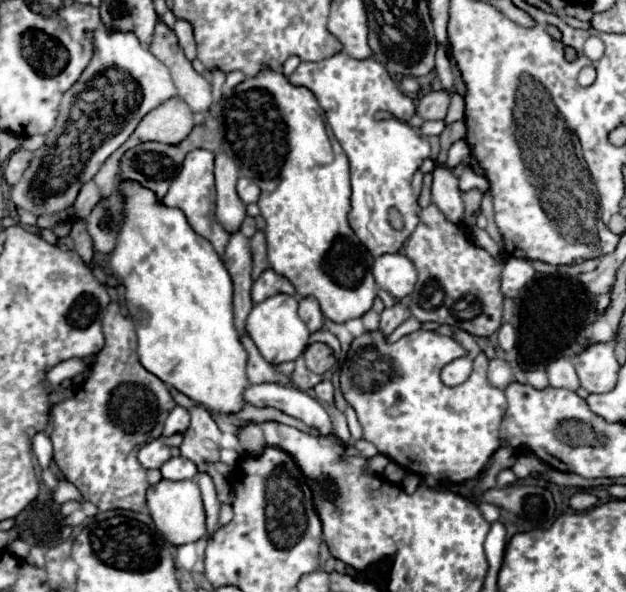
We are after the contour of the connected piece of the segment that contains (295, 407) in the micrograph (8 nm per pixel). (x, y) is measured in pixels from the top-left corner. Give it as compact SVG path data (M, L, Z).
M262 383L262 385L250 385L244 393L246 401L254 407L274 407L286 415L292 415L306 425L320 431L320 435L332 433L332 423L328 419L328 413L306 391L290 389L284 385L274 383Z

